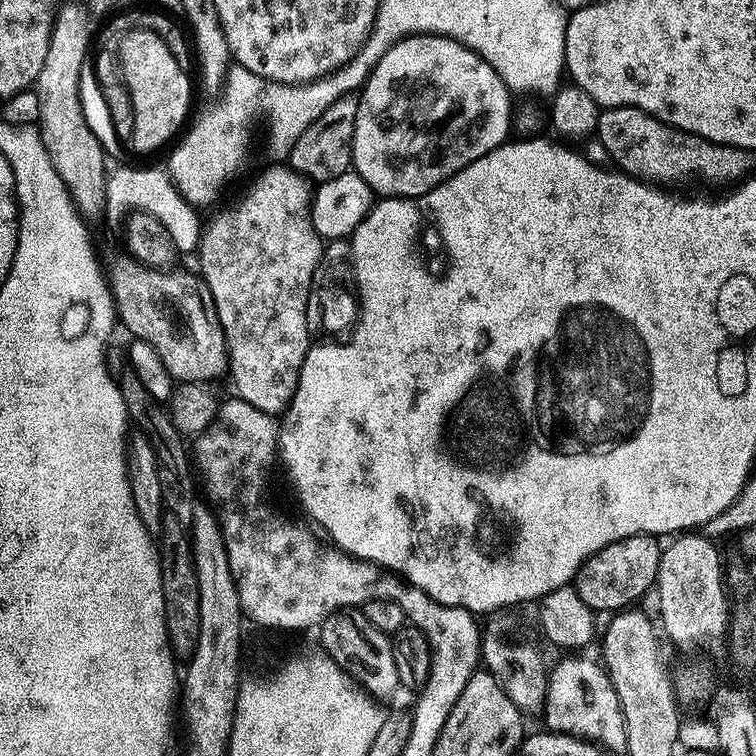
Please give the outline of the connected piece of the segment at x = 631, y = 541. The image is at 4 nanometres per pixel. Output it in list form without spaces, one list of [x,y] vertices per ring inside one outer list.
[[[631,536],[606,546],[585,560],[576,573],[574,587],[578,598],[582,598],[582,602],[597,614],[615,614],[635,605],[632,604],[635,600],[642,599],[647,592],[649,595],[656,587],[661,551],[661,541],[654,536]]]

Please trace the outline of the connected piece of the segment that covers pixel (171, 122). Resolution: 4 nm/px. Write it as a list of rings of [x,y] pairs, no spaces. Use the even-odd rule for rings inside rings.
[[[139,28],[119,37],[118,44],[120,72],[132,99],[132,148],[136,152],[156,152],[176,131],[179,133],[185,127],[184,119],[192,104],[189,73],[174,62],[170,46],[166,46],[158,34]]]

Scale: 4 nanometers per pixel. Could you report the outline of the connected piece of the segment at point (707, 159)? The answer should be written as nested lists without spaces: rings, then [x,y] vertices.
[[[637,108],[603,109],[596,119],[595,135],[608,152],[609,161],[619,171],[645,182],[676,180],[679,176],[692,176],[695,172],[700,176],[724,176],[727,172],[749,171],[749,153],[745,149],[712,144],[700,136],[669,128],[661,120]]]

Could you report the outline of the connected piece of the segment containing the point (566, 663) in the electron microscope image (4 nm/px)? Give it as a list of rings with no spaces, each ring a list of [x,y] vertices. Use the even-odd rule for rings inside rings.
[[[576,654],[569,656],[572,656],[569,660],[560,660],[554,666],[552,664],[548,672],[548,689],[542,707],[544,720],[548,723],[545,725],[557,734],[587,740],[609,753],[627,753],[624,715],[607,672],[597,661],[595,664],[592,660],[579,660]]]

